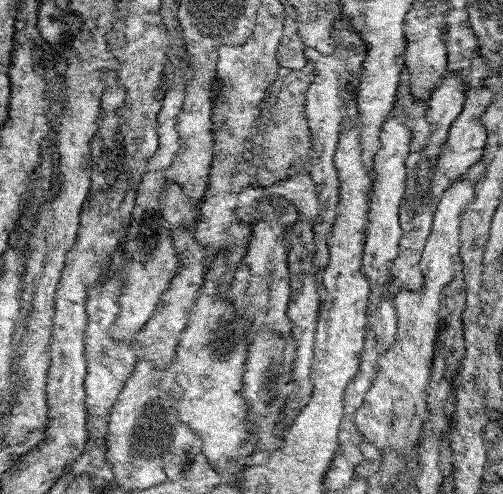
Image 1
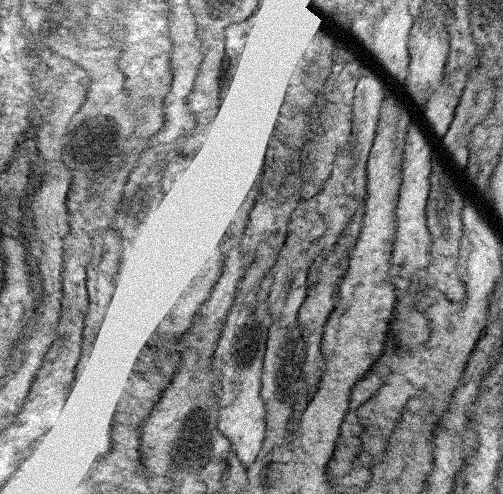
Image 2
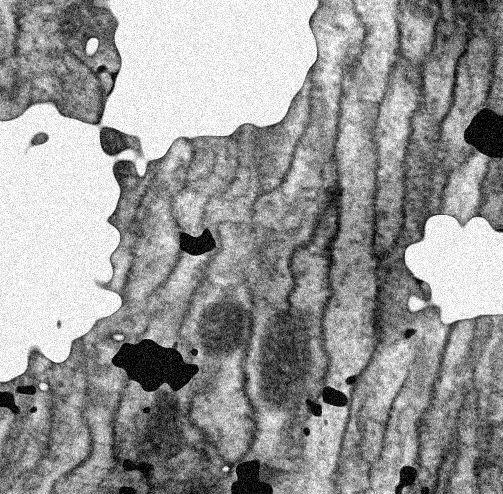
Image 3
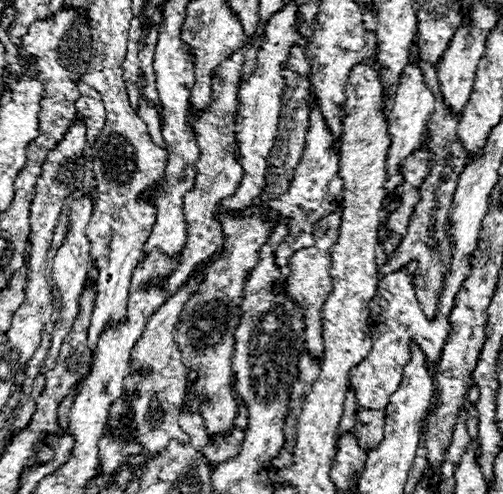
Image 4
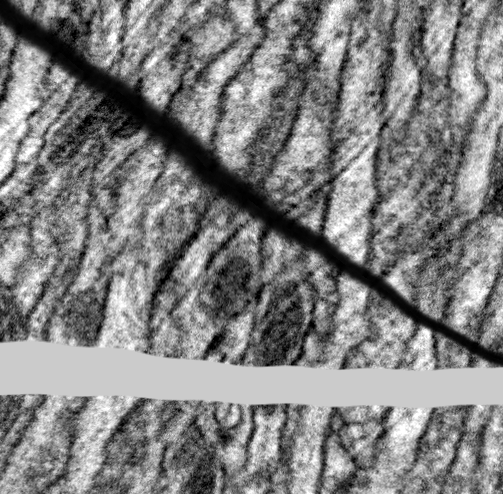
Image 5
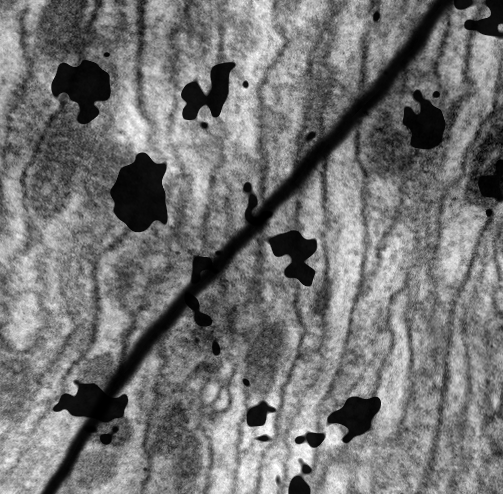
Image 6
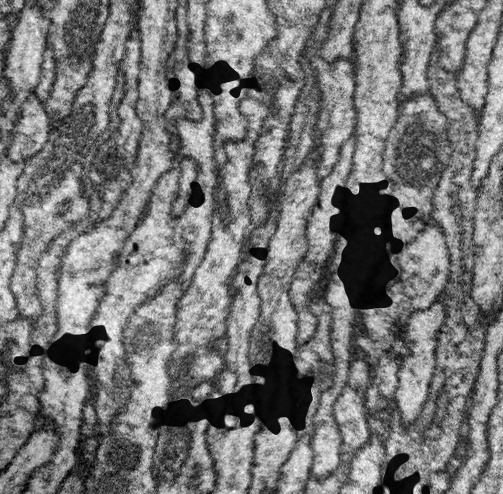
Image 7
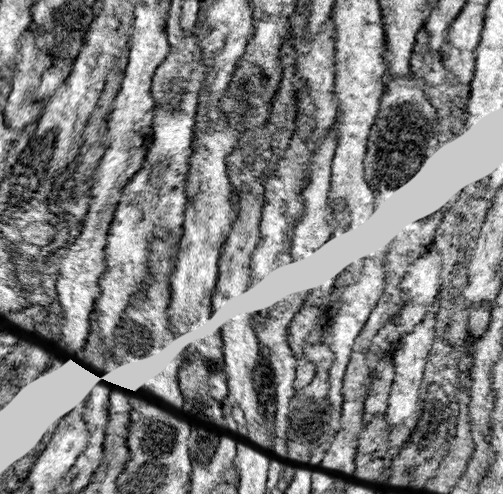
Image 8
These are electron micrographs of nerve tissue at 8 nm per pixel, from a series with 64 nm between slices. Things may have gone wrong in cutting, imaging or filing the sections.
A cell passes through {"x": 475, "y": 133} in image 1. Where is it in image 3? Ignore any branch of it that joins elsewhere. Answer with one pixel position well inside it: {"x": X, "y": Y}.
{"x": 459, "y": 130}

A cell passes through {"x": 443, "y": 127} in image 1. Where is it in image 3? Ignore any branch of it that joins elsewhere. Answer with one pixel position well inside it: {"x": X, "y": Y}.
{"x": 438, "y": 80}

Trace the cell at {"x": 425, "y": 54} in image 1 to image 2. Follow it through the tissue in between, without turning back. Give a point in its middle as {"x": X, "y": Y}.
{"x": 433, "y": 11}

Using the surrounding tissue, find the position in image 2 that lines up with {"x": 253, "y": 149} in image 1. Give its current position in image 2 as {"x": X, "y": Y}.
{"x": 301, "y": 160}

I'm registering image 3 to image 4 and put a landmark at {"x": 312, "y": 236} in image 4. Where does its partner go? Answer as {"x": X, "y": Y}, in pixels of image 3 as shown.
{"x": 310, "y": 231}

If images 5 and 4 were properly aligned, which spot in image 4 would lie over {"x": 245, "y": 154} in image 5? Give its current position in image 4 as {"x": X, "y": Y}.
{"x": 270, "y": 166}

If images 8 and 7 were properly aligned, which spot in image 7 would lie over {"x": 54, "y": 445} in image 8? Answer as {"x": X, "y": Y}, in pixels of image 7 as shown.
{"x": 31, "y": 441}

